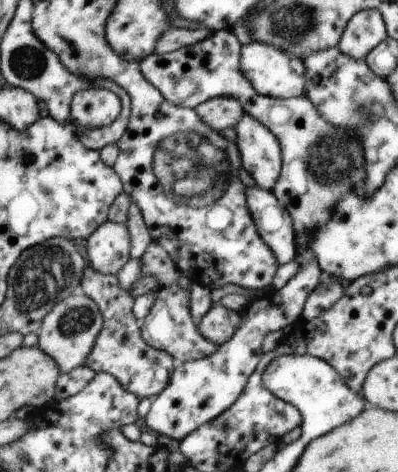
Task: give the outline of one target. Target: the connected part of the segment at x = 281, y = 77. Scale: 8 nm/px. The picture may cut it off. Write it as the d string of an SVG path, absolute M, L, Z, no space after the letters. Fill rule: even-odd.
M258 42L247 43L240 49L240 73L252 86L252 89L261 96L272 99L285 100L302 96L304 84L304 67L301 60L293 58L278 48Z

